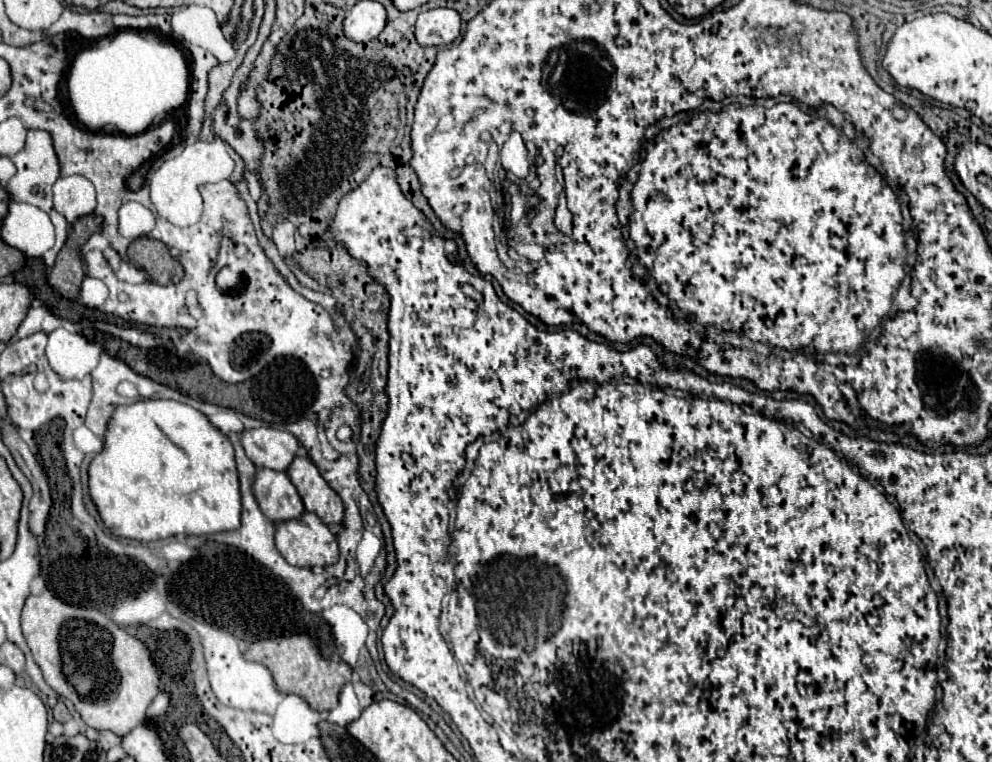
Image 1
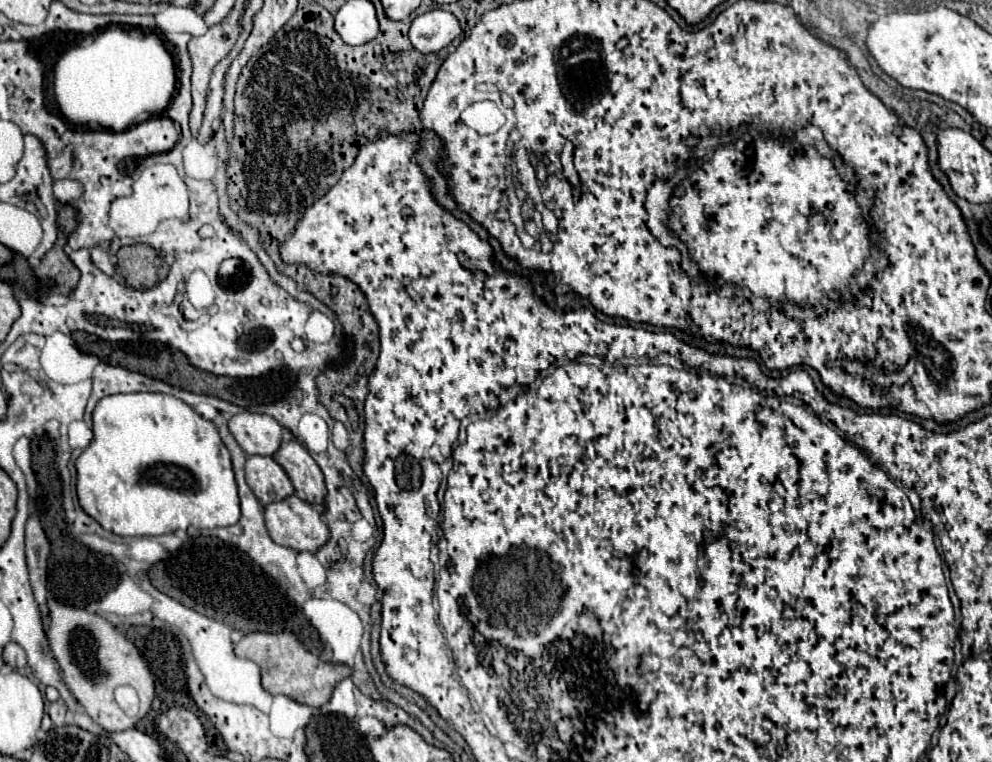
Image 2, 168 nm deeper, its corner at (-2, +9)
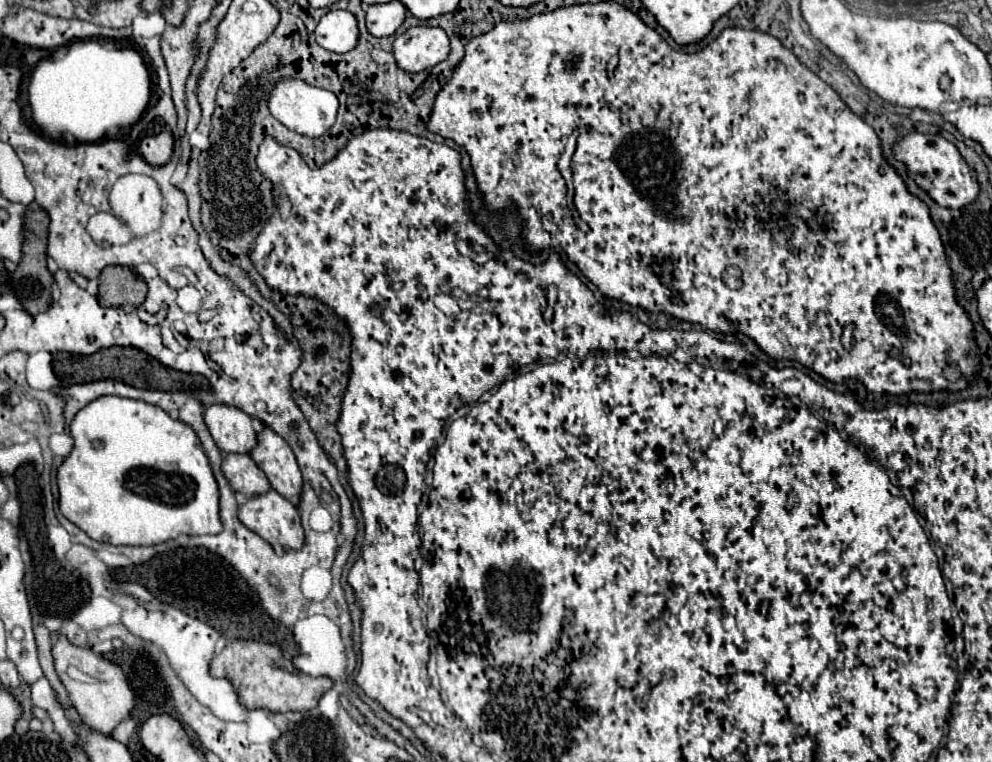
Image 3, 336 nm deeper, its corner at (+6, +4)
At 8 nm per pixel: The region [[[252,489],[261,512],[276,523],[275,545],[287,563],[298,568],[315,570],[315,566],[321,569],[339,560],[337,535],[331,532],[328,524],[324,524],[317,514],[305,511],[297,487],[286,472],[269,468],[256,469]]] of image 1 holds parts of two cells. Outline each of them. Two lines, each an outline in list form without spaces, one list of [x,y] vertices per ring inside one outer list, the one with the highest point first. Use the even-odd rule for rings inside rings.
[[[256,469],[252,489],[261,512],[273,523],[300,518],[305,512],[297,487],[286,472]]]
[[[305,511],[300,518],[276,523],[275,545],[285,561],[298,568],[315,570],[315,566],[317,566],[321,569],[325,566],[331,566],[339,560],[337,535],[331,532],[328,524],[324,524],[321,518],[312,512]]]

